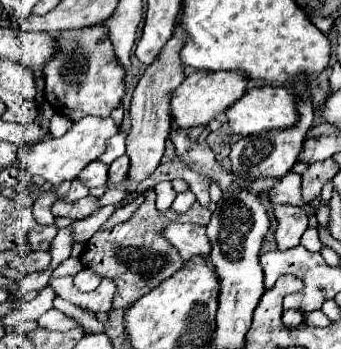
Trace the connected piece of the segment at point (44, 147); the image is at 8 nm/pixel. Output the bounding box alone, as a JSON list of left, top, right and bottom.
[18,117,120,187]

